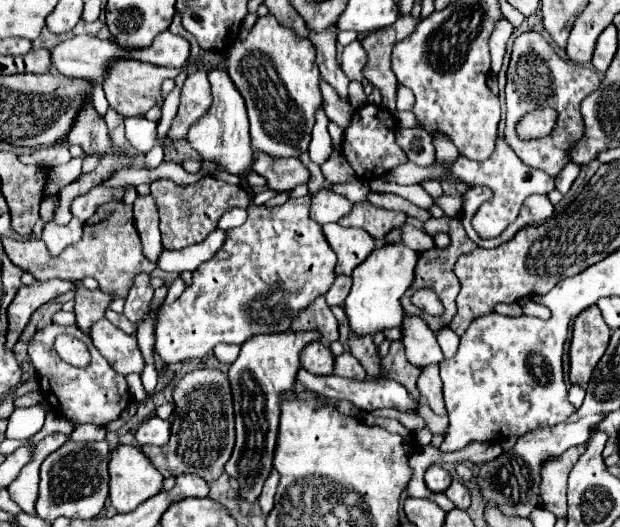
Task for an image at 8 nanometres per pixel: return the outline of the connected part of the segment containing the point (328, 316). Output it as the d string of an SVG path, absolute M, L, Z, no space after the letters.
M319 296L317 300L313 300L299 316L297 320L293 320L291 330L301 332L301 330L309 330L309 328L319 328L319 332L323 334L325 342L333 342L339 340L339 332L337 332L337 318L333 316L331 308L325 302L325 296Z

